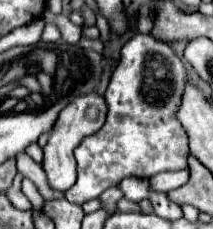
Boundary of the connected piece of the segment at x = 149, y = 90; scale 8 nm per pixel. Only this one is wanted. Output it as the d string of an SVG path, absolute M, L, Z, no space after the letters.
M150 34L132 36L122 48L120 64L112 72L104 94L108 104L104 126L96 134L84 138L74 150L78 180L64 192L64 198L72 204L84 204L98 198L106 188L118 184L126 176L152 178L158 172L184 170L188 156L186 132L174 118L184 84L184 62L166 42Z

